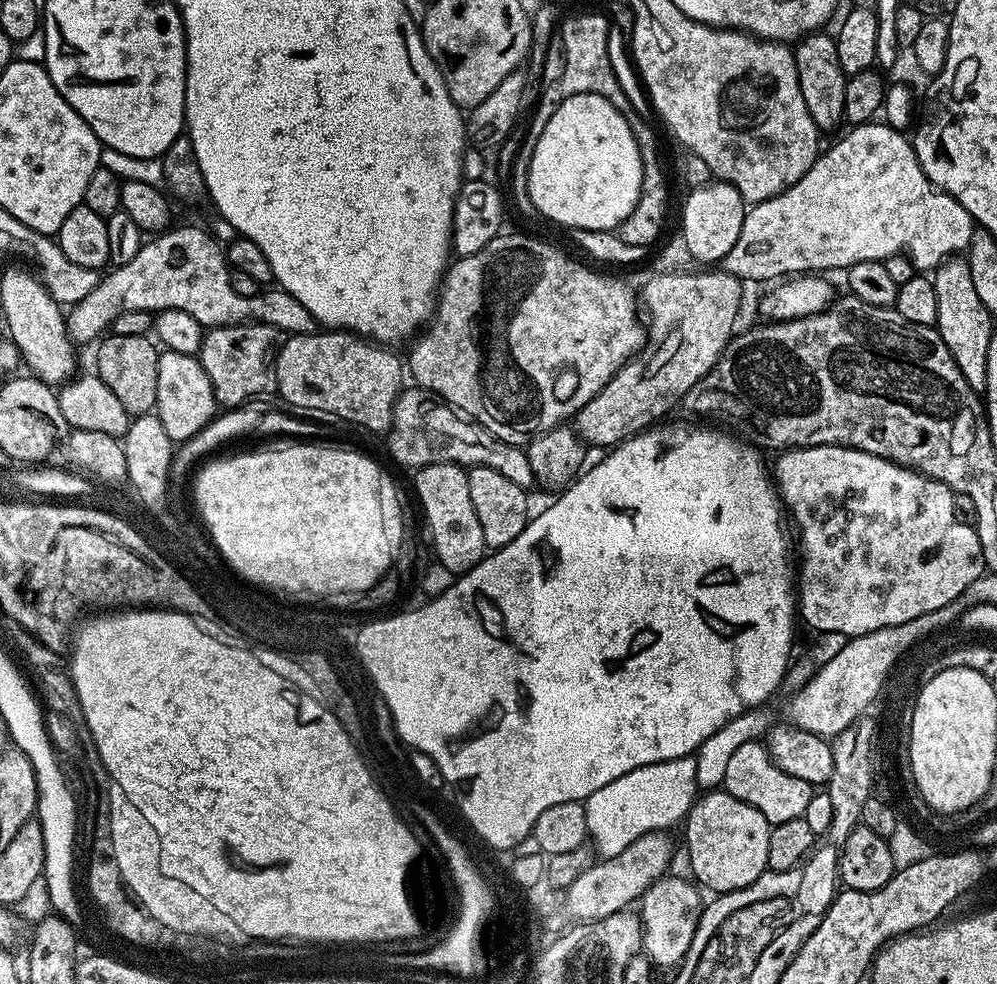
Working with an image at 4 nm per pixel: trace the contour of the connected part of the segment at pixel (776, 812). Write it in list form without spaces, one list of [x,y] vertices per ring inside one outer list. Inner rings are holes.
[[[748,741],[731,754],[722,788],[734,798],[754,806],[754,810],[758,810],[758,814],[762,814],[769,825],[790,822],[790,818],[803,816],[814,795],[813,785],[780,770],[771,760],[765,745],[757,741]]]

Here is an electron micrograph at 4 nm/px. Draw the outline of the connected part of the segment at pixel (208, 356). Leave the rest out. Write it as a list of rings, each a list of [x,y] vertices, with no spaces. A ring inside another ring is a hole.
[[[255,322],[244,323],[239,327],[213,327],[203,333],[198,359],[210,378],[216,403],[221,409],[238,409],[253,398],[263,397],[264,391],[273,387],[273,373],[256,372],[256,364],[264,360],[260,351],[270,347],[272,343],[275,345],[276,337],[278,332],[275,328]]]

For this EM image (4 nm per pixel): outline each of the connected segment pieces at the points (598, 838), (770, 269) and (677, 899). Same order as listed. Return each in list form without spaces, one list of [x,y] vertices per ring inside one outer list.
[[[691,755],[677,760],[647,764],[638,770],[630,770],[630,774],[622,774],[622,778],[614,778],[614,782],[602,786],[602,790],[594,790],[594,794],[590,794],[587,800],[583,801],[583,805],[588,835],[595,851],[604,858],[617,856],[622,854],[622,850],[626,850],[626,846],[630,846],[635,840],[645,836],[647,832],[666,830],[670,828],[670,824],[678,820],[683,821],[698,796],[695,760],[695,755]]]
[[[869,122],[849,127],[847,129],[849,132],[829,152],[821,151],[817,155],[816,161],[810,166],[810,170],[806,170],[806,174],[802,174],[802,178],[798,183],[790,186],[782,194],[762,201],[761,204],[752,204],[744,213],[744,221],[742,222],[742,230],[738,234],[738,242],[734,242],[734,246],[730,246],[730,250],[724,256],[722,261],[723,271],[729,272],[730,275],[736,277],[741,282],[772,279],[772,281],[775,281],[777,278],[791,277],[793,274],[820,274],[823,273],[823,268],[841,268],[841,270],[847,270],[858,262],[866,262],[867,260],[884,261],[888,256],[901,253],[904,249],[907,249],[907,244],[912,244],[910,259],[917,269],[935,270],[949,256],[963,253],[970,242],[974,227],[974,221],[970,213],[953,196],[946,195],[945,192],[941,192],[939,188],[935,188],[929,182],[916,157],[916,149],[913,141],[909,137],[907,140],[904,137],[905,133],[903,131],[891,128],[887,122],[876,123]]]
[[[661,878],[651,884],[640,900],[640,921],[643,931],[643,949],[657,966],[676,966],[687,952],[691,938],[699,922],[702,901],[695,887],[675,884],[669,878]]]

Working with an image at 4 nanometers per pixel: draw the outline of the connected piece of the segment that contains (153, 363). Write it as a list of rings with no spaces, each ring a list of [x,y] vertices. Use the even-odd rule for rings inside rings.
[[[108,334],[95,345],[95,348],[95,375],[99,376],[102,382],[106,382],[106,386],[110,386],[110,391],[118,397],[118,402],[122,402],[122,410],[126,410],[129,417],[132,418],[149,415],[155,409],[158,398],[160,352],[157,345],[148,336],[113,336]]]

